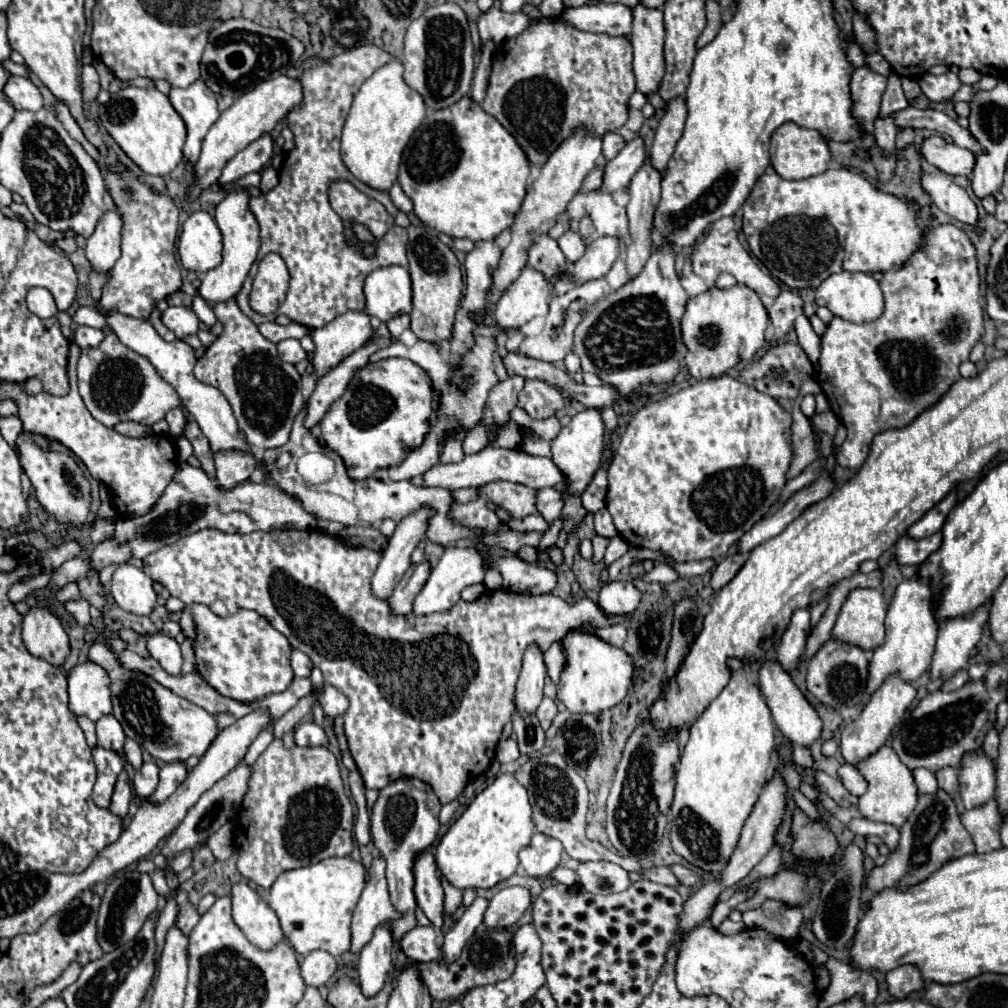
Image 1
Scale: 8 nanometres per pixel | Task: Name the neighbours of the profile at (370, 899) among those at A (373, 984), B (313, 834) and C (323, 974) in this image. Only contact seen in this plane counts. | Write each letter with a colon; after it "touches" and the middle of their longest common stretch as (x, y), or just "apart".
A: touches (372, 937)
B: apart
C: apart

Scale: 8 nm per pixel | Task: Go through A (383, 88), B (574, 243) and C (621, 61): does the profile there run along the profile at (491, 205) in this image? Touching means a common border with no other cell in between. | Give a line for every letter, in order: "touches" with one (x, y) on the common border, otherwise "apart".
A: touches (406, 146)
B: apart
C: touches (510, 134)

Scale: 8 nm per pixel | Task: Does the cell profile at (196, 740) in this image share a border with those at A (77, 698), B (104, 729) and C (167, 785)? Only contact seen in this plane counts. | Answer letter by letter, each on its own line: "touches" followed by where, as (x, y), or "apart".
A: touches (108, 682)
B: touches (120, 725)
C: touches (176, 760)

